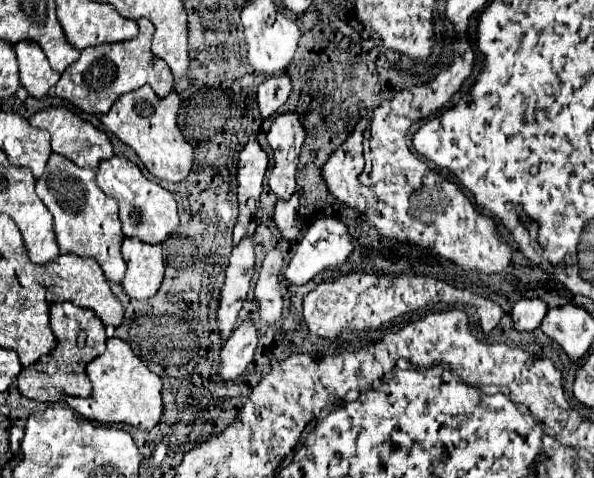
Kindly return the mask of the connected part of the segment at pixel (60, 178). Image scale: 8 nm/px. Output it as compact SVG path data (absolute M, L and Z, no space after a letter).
M52 153L44 175L36 181L36 195L54 215L54 231L60 245L60 253L74 253L78 257L92 257L102 267L108 281L120 283L126 273L120 247L124 235L116 213L116 201L104 195L96 185L96 173L68 161L64 155Z

